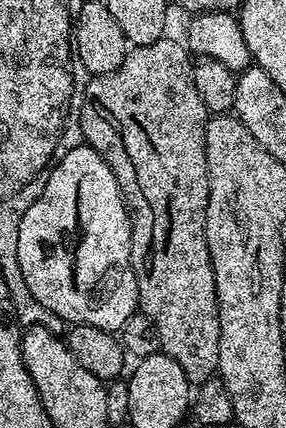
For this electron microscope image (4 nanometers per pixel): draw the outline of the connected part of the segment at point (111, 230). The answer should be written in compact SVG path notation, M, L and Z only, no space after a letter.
M81 146L70 150L70 154L66 154L66 158L62 158L62 162L58 162L58 166L52 171L42 194L32 203L30 210L26 210L26 214L22 214L22 222L18 222L18 266L22 270L22 278L26 278L26 286L30 286L30 294L34 294L34 298L38 298L38 302L42 302L42 306L46 306L46 310L50 310L54 315L59 316L61 321L67 322L69 325L98 326L102 330L116 334L126 322L126 318L130 318L137 312L140 291L132 269L132 217L124 202L124 196L120 193L113 165L109 161L103 160L93 148Z

